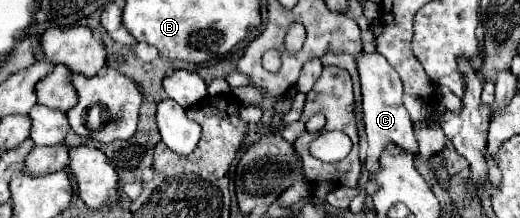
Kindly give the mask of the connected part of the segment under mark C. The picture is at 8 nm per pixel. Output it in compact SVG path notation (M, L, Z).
M360 52L356 62L358 62L358 72L360 72L360 82L362 82L364 125L368 139L366 166L370 172L376 172L378 170L378 158L380 158L386 144L394 142L396 146L400 146L412 154L416 152L418 144L414 138L410 116L402 104L402 82L400 82L400 76L396 74L396 70L378 52L372 52L372 54Z

